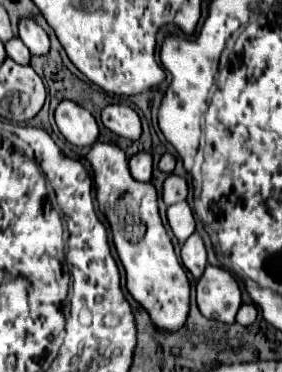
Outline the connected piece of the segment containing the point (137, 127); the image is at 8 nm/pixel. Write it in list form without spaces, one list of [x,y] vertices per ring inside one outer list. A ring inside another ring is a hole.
[[[111,104],[103,108],[101,120],[105,128],[109,128],[113,134],[129,140],[139,140],[141,136],[141,120],[137,112],[125,104]]]

